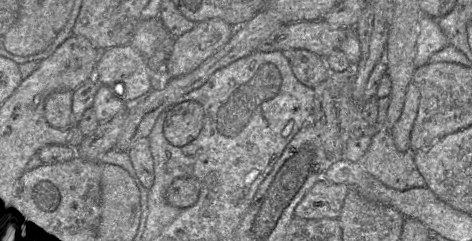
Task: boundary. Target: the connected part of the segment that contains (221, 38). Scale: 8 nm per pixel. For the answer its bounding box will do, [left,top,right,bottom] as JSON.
[165,18,234,78]

